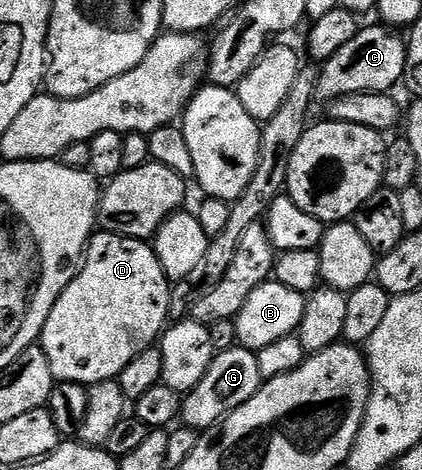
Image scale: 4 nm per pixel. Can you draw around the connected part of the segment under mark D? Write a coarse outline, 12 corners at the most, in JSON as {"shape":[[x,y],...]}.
{"shape":[[94,231],[39,347],[117,380],[170,319],[152,243]]}

